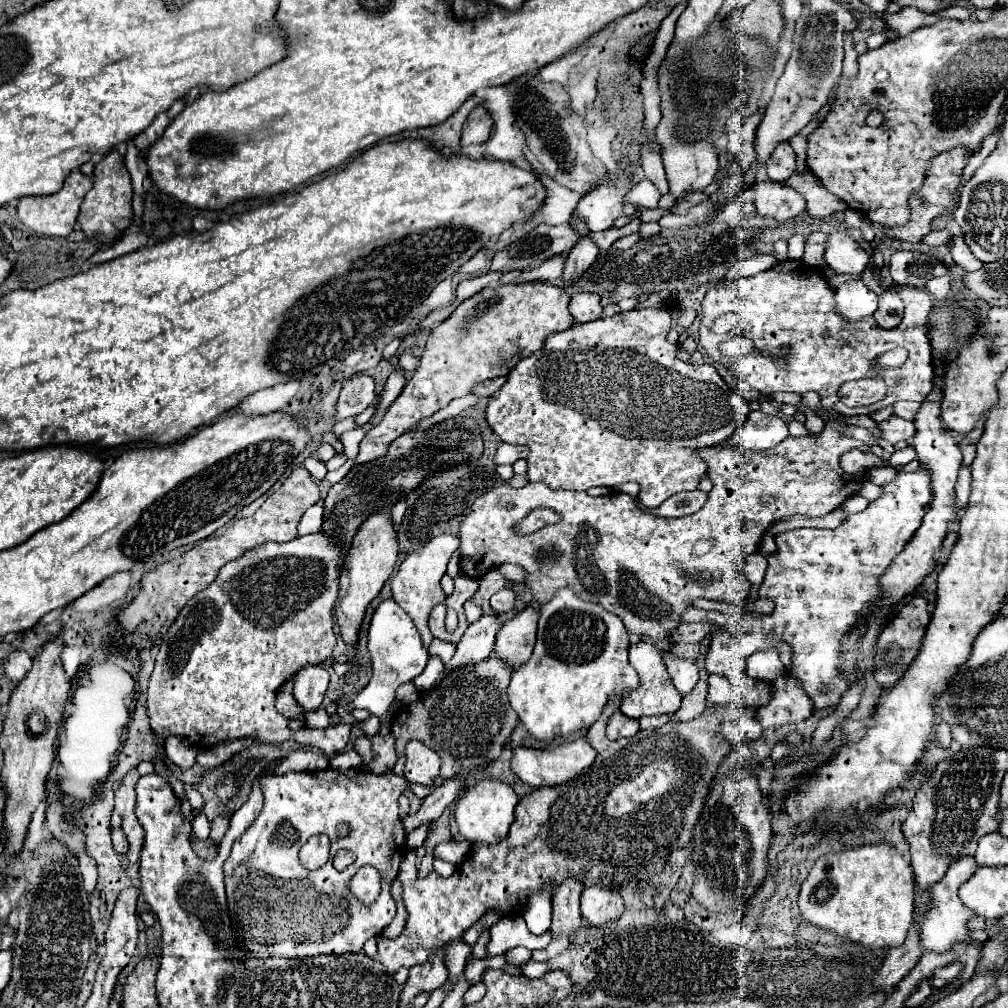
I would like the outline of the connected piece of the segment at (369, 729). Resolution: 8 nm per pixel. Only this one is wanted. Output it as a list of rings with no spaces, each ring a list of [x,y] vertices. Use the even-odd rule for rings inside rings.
[[[370,715],[367,720],[360,723],[360,726],[363,729],[364,733],[370,737],[378,734],[380,725],[380,719],[374,715]]]

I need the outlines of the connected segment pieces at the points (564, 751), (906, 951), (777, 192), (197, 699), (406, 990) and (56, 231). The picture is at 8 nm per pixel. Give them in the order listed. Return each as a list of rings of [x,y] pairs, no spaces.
[[[576,739],[572,743],[558,745],[554,749],[528,749],[528,747],[516,747],[512,757],[512,771],[532,787],[556,787],[572,781],[580,771],[590,767],[596,759],[596,749],[586,739]]]
[[[922,901],[914,903],[914,923],[908,929],[908,937],[900,947],[892,947],[886,951],[886,959],[882,963],[882,969],[878,971],[874,983],[878,987],[892,987],[898,981],[902,981],[902,977],[918,963],[920,955],[922,955],[922,947],[920,947],[920,921],[924,919],[926,913],[926,905],[922,905]]]
[[[758,181],[754,183],[754,205],[760,215],[786,221],[806,209],[806,203],[800,193],[796,193],[786,183],[776,181]]]
[[[320,533],[296,537],[286,543],[264,543],[246,551],[240,559],[226,563],[216,581],[184,605],[162,639],[156,669],[146,691],[150,729],[164,739],[180,735],[200,747],[239,739],[252,739],[254,743],[282,743],[294,739],[304,746],[318,748],[329,757],[341,752],[349,742],[351,726],[339,724],[326,729],[306,727],[292,731],[288,719],[274,709],[274,697],[278,687],[296,675],[300,667],[320,665],[330,659],[336,645],[332,611],[338,597],[342,565],[344,557],[340,549],[332,547]]]
[[[444,947],[426,965],[414,965],[410,969],[410,977],[402,987],[400,993],[400,1007],[410,1007],[412,999],[422,991],[434,991],[448,979],[446,967],[444,967]]]
[[[76,169],[64,179],[64,185],[58,193],[48,195],[48,197],[22,197],[18,203],[18,217],[24,225],[28,225],[30,229],[34,229],[38,233],[66,237],[74,229],[74,223],[76,223],[76,217],[80,211],[80,203],[88,191],[90,191],[90,177],[82,175]]]

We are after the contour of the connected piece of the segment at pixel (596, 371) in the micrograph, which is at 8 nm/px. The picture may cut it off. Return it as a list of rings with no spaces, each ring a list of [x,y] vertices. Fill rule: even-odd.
[[[638,307],[638,309],[626,311],[626,313],[618,313],[614,317],[596,319],[596,321],[582,323],[582,325],[572,325],[570,329],[566,329],[558,335],[550,335],[546,339],[546,345],[542,347],[542,351],[536,351],[530,357],[522,359],[510,371],[504,387],[494,397],[490,397],[488,407],[486,407],[486,419],[488,419],[488,425],[492,427],[492,431],[502,441],[520,443],[520,445],[530,447],[530,457],[526,459],[530,481],[534,481],[534,483],[544,481],[552,489],[572,489],[572,491],[586,491],[594,485],[612,487],[612,485],[620,485],[626,481],[636,481],[640,485],[638,497],[640,497],[642,505],[648,509],[658,507],[662,501],[666,501],[674,493],[698,489],[698,483],[707,473],[707,465],[694,455],[694,449],[708,447],[708,445],[712,447],[712,445],[718,445],[724,439],[728,439],[744,423],[744,419],[748,415],[748,403],[732,387],[728,387],[722,381],[722,377],[718,375],[718,371],[712,365],[706,365],[706,363],[692,365],[692,363],[682,361],[678,357],[678,343],[668,343],[668,339],[666,339],[670,325],[672,325],[670,313],[666,309],[654,309],[654,307]]]

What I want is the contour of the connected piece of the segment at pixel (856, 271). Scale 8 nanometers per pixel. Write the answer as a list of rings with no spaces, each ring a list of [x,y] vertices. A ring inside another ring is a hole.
[[[834,233],[826,241],[824,259],[836,275],[860,275],[870,257],[850,235]]]

